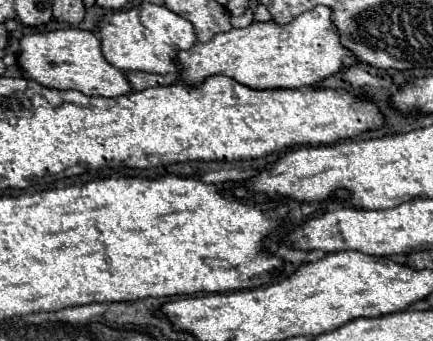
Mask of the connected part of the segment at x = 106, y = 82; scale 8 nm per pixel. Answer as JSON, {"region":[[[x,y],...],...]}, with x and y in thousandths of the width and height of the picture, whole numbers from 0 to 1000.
{"region":[[[129,85],[106,97],[69,97],[46,114],[42,191],[60,232],[88,238],[115,261],[176,261],[194,279],[273,284],[300,273],[300,243],[286,208],[240,179],[231,150],[231,114],[212,91],[189,85]]]}

